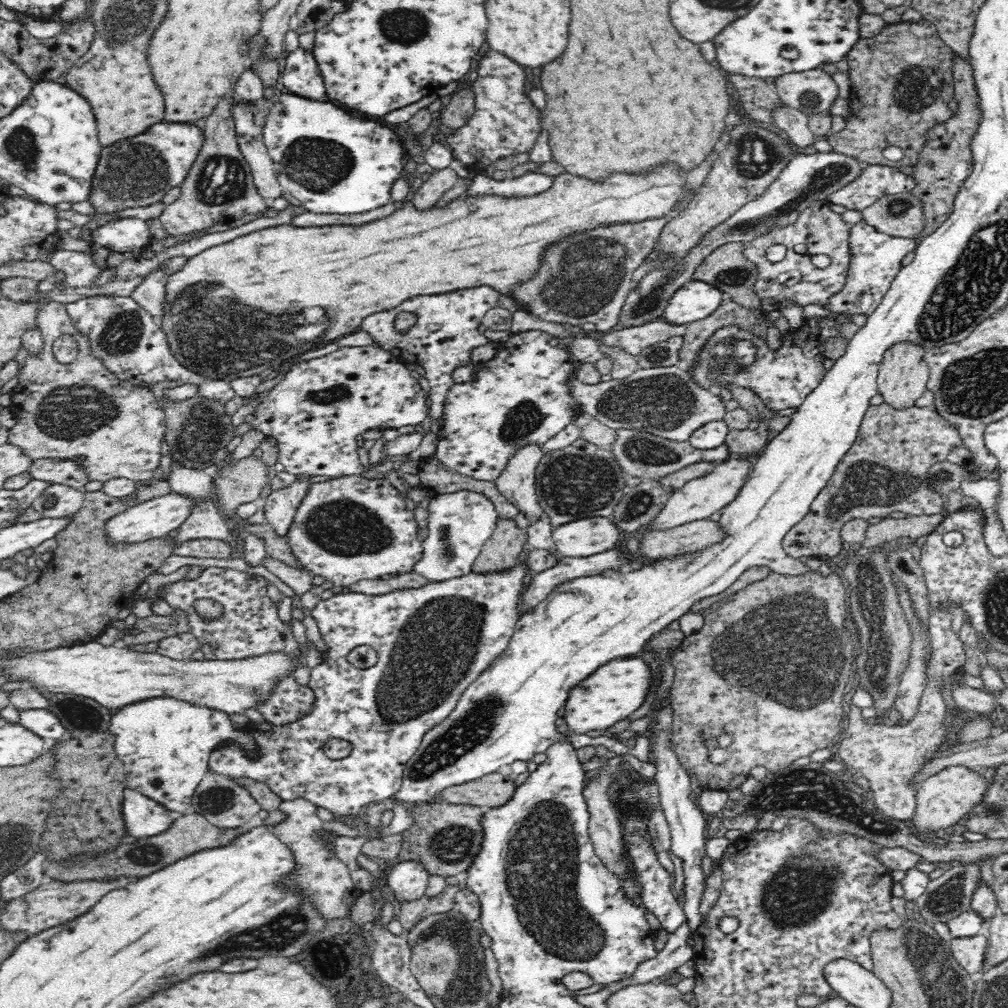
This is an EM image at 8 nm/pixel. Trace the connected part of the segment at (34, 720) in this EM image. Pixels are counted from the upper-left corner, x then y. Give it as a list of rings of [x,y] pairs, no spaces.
[[[48,709],[20,711],[19,723],[49,743],[62,740],[67,732],[58,716]]]

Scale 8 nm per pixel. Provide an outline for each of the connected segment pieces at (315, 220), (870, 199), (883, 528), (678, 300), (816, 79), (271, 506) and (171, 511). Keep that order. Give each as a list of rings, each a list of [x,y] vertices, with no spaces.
[[[394,202],[379,206],[370,212],[358,212],[358,214],[316,214],[306,210],[294,213],[291,223],[298,228],[308,228],[308,226],[338,226],[338,224],[364,224],[378,220],[380,216],[388,216],[396,210]]]
[[[868,165],[853,181],[826,199],[846,209],[864,210],[884,196],[911,191],[916,185],[914,177],[900,172],[898,167]]]
[[[943,515],[916,516],[904,518],[887,517],[877,524],[869,525],[864,532],[862,548],[877,548],[880,545],[906,538],[916,541],[922,535],[929,535],[942,524]]]
[[[689,281],[667,301],[662,318],[672,325],[688,325],[710,316],[723,304],[725,296],[711,284]]]
[[[822,68],[776,77],[774,86],[783,104],[807,114],[830,111],[838,98],[838,85]]]
[[[298,474],[298,480],[286,488],[273,491],[264,499],[264,518],[280,536],[287,537],[286,532],[292,524],[294,514],[312,486],[312,475],[315,474]]]
[[[171,491],[164,496],[151,498],[142,503],[133,504],[128,510],[113,516],[107,524],[107,535],[116,543],[140,543],[151,539],[158,539],[176,528],[191,515],[192,509],[199,500]]]

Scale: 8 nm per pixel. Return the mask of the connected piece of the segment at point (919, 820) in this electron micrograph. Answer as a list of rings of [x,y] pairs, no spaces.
[[[953,764],[944,768],[941,772],[926,778],[917,788],[916,800],[918,808],[912,820],[912,825],[918,833],[937,831],[954,826],[962,822],[972,808],[982,802],[987,791],[988,780],[984,775],[974,772],[964,764]]]

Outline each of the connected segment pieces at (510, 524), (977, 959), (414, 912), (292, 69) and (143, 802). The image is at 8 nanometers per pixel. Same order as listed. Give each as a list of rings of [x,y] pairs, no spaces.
[[[500,517],[490,539],[474,561],[474,572],[500,572],[516,564],[519,552],[527,545],[526,529],[520,528],[514,518]]]
[[[986,933],[966,938],[953,938],[949,943],[957,963],[969,974],[988,970],[988,964],[985,964],[988,946]]]
[[[466,884],[446,886],[437,896],[424,895],[416,900],[401,903],[401,925],[409,931],[417,922],[433,914],[442,914],[451,911],[454,896],[460,890],[467,889]]]
[[[298,48],[289,52],[285,59],[282,82],[283,86],[288,88],[288,92],[316,102],[332,104],[312,51]]]
[[[127,786],[123,790],[122,816],[130,835],[136,838],[156,836],[167,831],[176,815],[166,811],[155,800]]]

